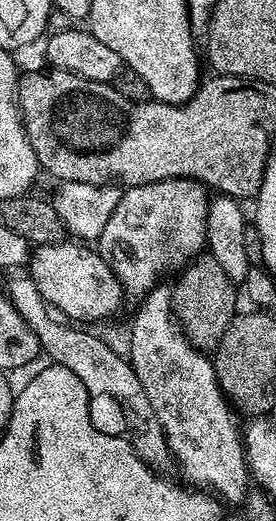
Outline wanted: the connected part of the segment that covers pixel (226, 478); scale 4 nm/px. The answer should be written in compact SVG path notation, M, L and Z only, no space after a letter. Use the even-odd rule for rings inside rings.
M155 286L141 297L138 308L138 313L134 316L134 325L131 323L128 328L128 359L130 365L136 370L136 378L140 378L140 386L144 386L144 394L148 394L148 402L152 402L152 410L156 414L156 418L160 422L162 432L166 435L166 441L170 447L170 455L175 465L179 464L182 467L182 472L194 484L199 484L199 489L209 490L218 500L225 502L227 505L238 504L241 505L248 495L248 489L251 487L252 477L249 468L246 467L246 450L244 447L244 436L234 425L235 413L232 411L231 405L228 403L225 396L222 394L222 389L218 387L218 379L214 373L214 365L211 357L207 353L201 352L200 349L194 347L190 343L188 337L182 332L182 327L179 326L177 320L174 319L174 298L169 287Z

